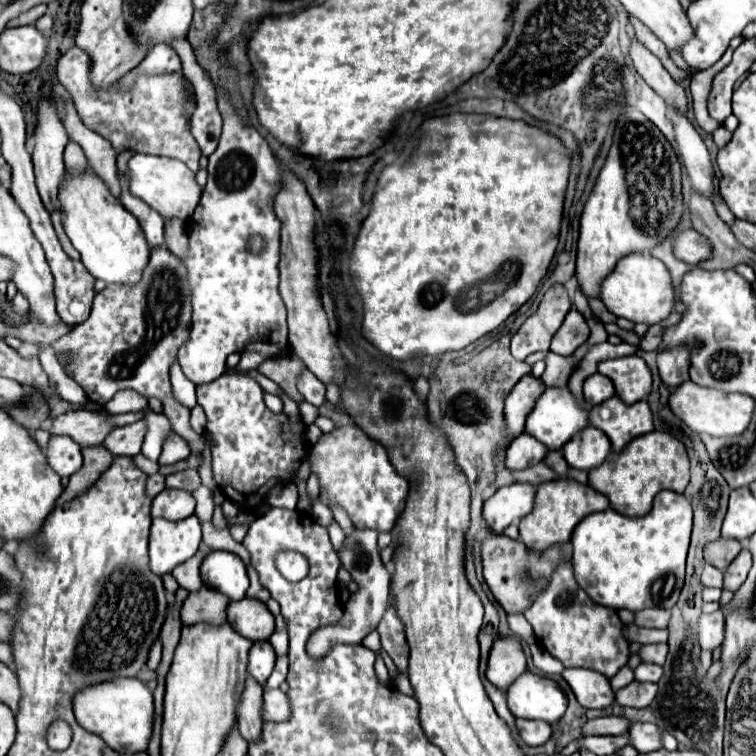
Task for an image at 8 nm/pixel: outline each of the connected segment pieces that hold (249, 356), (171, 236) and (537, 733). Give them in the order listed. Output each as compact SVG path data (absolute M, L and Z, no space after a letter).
M242 353L242 359L240 359L240 363L238 363L238 367L236 369L242 369L242 371L246 371L246 369L256 369L260 363L264 363L266 361L266 357L264 355L260 355L260 353Z
M166 221L166 247L178 257L188 253L188 237L182 221Z
M516 719L516 727L526 745L544 745L552 735L552 727L546 721Z

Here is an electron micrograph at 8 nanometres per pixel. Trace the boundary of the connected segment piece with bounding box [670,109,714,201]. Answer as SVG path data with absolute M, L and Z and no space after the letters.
M670 109L670 119L674 123L676 141L684 159L684 165L688 169L688 175L692 179L692 185L698 193L706 195L710 201L714 201L714 169L710 161L710 153L698 135L698 131L692 127L688 117L680 115L678 111Z

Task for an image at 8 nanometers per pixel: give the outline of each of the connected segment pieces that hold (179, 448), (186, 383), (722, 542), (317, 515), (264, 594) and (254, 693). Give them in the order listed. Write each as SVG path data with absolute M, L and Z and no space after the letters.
M170 433L170 437L166 439L166 443L164 443L164 447L162 447L162 455L160 455L158 463L160 463L160 465L172 465L172 463L176 463L176 461L188 459L188 455L190 455L188 443L186 443L180 435Z
M172 365L170 371L170 381L172 381L172 395L178 403L184 403L184 407L192 409L196 405L196 385L180 371L180 365Z
M720 537L720 539L716 539L716 541L712 541L704 547L704 559L706 559L706 563L710 563L710 565L718 567L720 571L724 571L736 559L736 555L740 551L742 551L740 541Z
M316 497L314 499L314 519L322 525L322 527L328 527L330 523L332 523L332 513L330 513L330 509L324 505L324 503L320 503L320 499Z
M248 567L248 577L250 577L250 587L248 587L246 595L248 595L248 597L256 597L256 599L260 599L260 601L268 601L268 599L270 599L270 593L268 593L266 587L258 581L256 569Z
M252 675L246 677L244 683L244 691L240 695L240 701L236 705L236 721L238 721L238 731L242 733L242 737L246 741L258 739L260 731L262 731L262 723L260 721L260 705L262 705L262 685L256 683L256 679L252 679Z

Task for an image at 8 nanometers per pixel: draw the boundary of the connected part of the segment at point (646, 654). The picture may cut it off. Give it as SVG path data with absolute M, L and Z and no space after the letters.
M644 645L640 649L642 661L650 661L656 665L662 665L666 661L666 653L668 653L668 645Z

